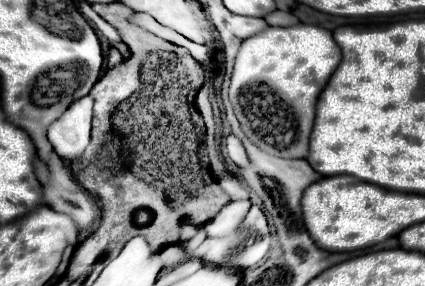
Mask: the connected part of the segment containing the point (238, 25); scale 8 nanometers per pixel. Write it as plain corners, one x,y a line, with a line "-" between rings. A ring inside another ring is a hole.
232,16
230,26
232,26
234,36
238,36
242,40
246,40
246,38
262,32
264,28
268,28
264,18
250,18
250,16

